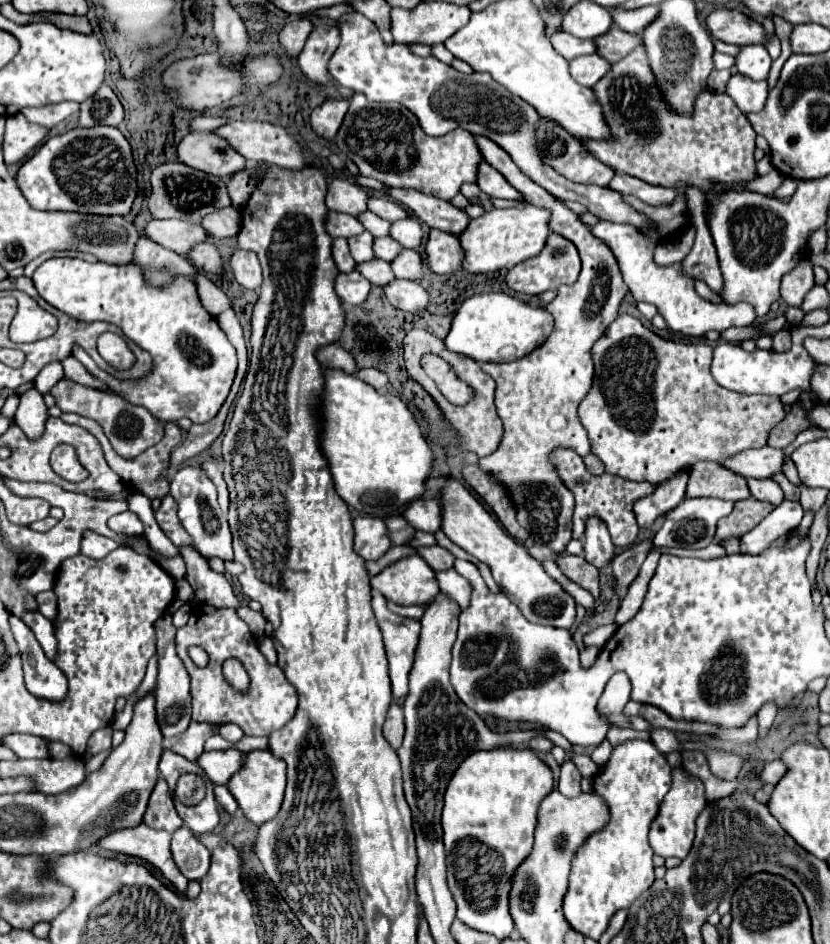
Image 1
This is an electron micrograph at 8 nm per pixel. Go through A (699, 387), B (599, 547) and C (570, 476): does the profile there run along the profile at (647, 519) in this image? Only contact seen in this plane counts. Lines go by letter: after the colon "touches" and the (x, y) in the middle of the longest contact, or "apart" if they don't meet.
A: touches (672, 475)
B: apart
C: touches (633, 504)

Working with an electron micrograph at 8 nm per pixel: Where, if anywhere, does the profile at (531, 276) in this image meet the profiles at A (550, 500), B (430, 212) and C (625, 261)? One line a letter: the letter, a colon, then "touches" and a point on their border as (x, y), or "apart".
A: touches (577, 253)
B: apart
C: apart

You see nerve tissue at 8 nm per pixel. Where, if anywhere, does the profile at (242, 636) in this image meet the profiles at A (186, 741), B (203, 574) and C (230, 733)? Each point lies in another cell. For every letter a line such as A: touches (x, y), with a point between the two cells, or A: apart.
A: touches (204, 722)
B: touches (214, 607)
C: touches (235, 725)

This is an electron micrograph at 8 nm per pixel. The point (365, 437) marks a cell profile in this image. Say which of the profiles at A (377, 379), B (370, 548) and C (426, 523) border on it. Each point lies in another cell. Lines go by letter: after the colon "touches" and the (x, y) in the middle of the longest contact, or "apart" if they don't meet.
A: touches (369, 384)
B: touches (370, 515)
C: touches (412, 501)

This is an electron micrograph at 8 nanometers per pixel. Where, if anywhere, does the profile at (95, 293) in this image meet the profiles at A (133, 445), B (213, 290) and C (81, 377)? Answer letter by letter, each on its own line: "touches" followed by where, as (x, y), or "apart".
A: touches (137, 405)
B: touches (200, 301)
C: touches (89, 372)

